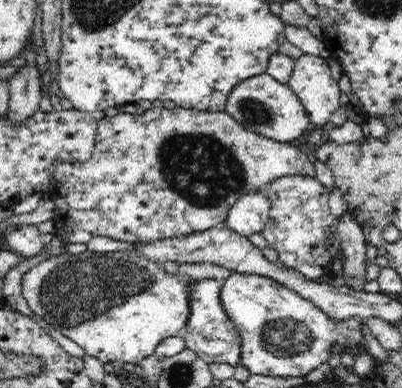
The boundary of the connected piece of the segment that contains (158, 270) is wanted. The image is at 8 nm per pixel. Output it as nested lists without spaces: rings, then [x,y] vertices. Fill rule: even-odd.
[[[87,250],[80,254],[70,254],[67,251],[64,254],[45,259],[34,267],[31,267],[31,269],[23,275],[23,285],[21,285],[21,288],[23,289],[23,297],[28,302],[28,306],[31,307],[31,312],[33,312],[35,316],[43,318],[43,320],[47,322],[47,325],[53,326],[53,328],[59,330],[63,336],[72,339],[77,345],[80,345],[87,354],[101,360],[103,365],[105,363],[119,361],[121,363],[132,363],[136,367],[139,367],[143,358],[154,355],[156,347],[164,339],[179,335],[187,323],[187,317],[189,317],[190,295],[188,294],[190,293],[190,282],[179,281],[177,277],[167,273],[162,264],[142,258],[139,254],[133,253],[133,251],[109,251],[99,253]]]

